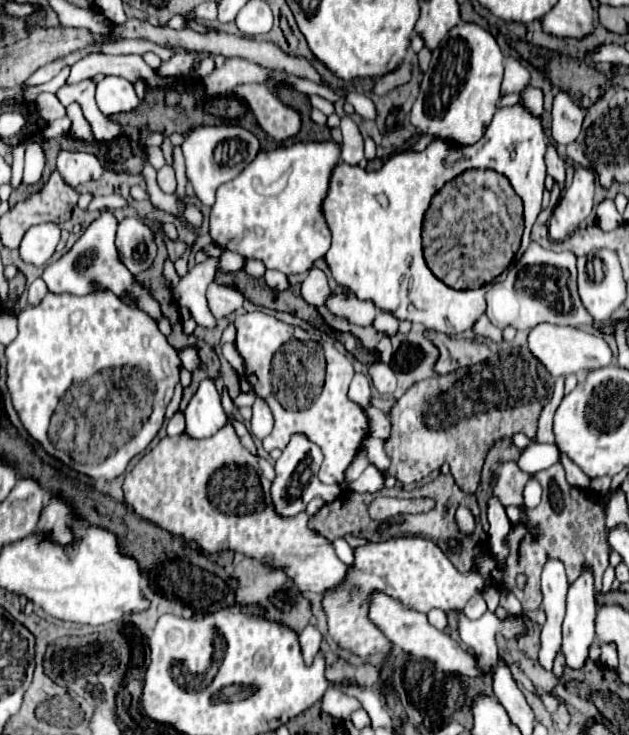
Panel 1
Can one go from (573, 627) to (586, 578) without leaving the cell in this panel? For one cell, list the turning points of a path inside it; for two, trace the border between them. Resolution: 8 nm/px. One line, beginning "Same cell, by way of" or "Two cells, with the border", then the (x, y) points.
Same cell, by way of (589, 584)

